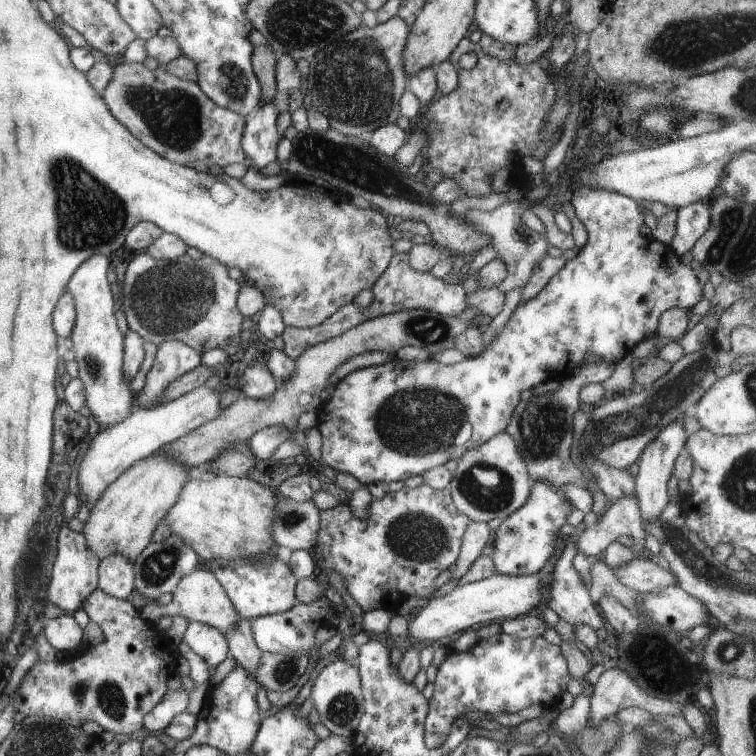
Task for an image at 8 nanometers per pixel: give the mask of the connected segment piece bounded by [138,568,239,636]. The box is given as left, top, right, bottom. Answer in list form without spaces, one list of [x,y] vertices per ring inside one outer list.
[[[194,569],[186,576],[183,576],[179,580],[179,584],[173,588],[171,596],[171,602],[160,606],[153,601],[146,602],[145,606],[138,610],[138,614],[142,620],[151,624],[154,621],[165,616],[181,616],[187,620],[187,622],[197,621],[201,624],[207,624],[211,628],[215,628],[217,632],[223,633],[223,636],[227,632],[231,632],[239,620],[239,614],[235,611],[235,608],[230,604],[229,598],[225,594],[225,590],[221,588],[221,584],[215,580],[211,571],[205,572],[205,570]]]

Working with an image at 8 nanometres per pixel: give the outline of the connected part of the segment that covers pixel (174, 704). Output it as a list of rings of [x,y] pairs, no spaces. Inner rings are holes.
[[[182,689],[167,690],[163,698],[145,714],[142,728],[149,734],[160,734],[173,720],[173,716],[186,711],[187,692]]]

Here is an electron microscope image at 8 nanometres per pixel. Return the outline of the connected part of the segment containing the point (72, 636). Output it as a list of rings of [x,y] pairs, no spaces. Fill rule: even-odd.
[[[62,615],[46,622],[43,634],[47,642],[56,652],[69,652],[77,649],[81,638],[82,630],[71,616]]]

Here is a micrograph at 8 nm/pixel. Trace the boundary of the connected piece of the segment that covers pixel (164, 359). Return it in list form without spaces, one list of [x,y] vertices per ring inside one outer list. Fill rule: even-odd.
[[[175,340],[157,345],[156,354],[147,372],[143,388],[135,395],[135,407],[153,406],[157,398],[161,396],[161,390],[165,390],[165,386],[171,380],[200,364],[201,355],[193,348]]]

